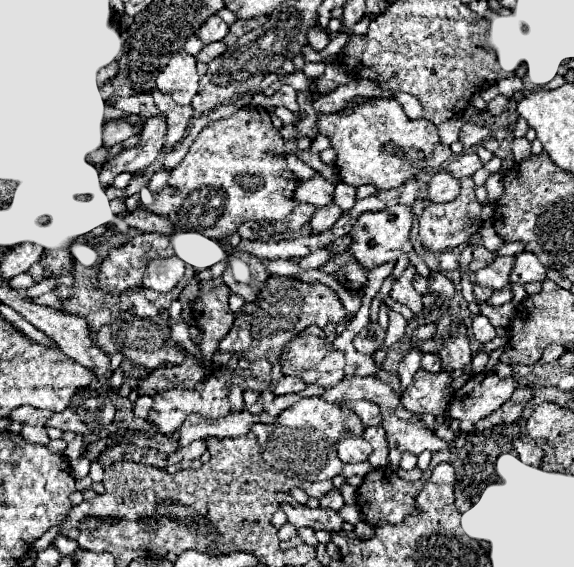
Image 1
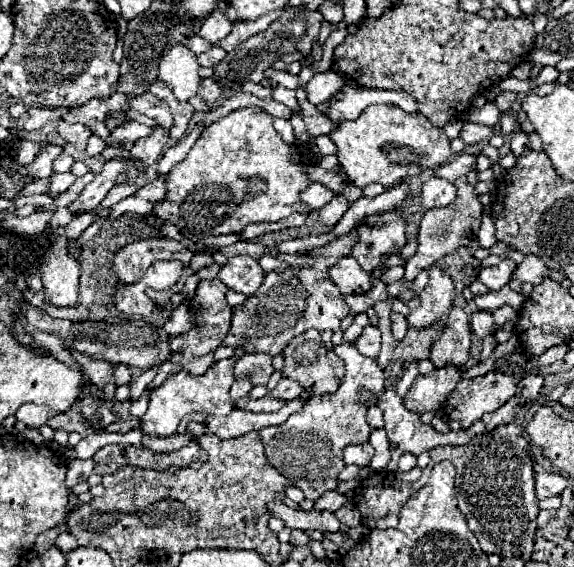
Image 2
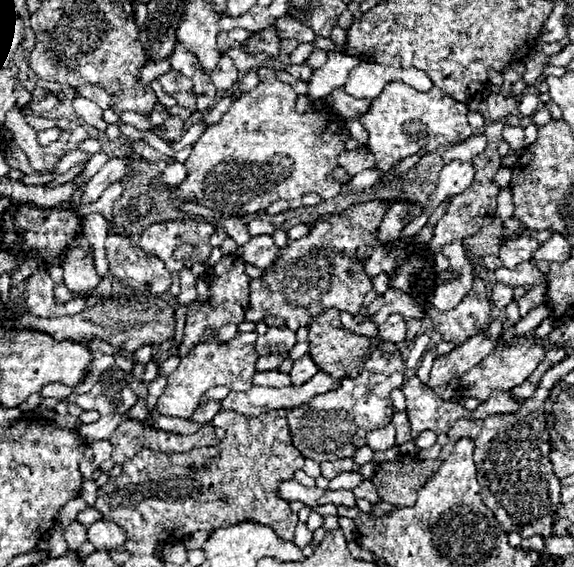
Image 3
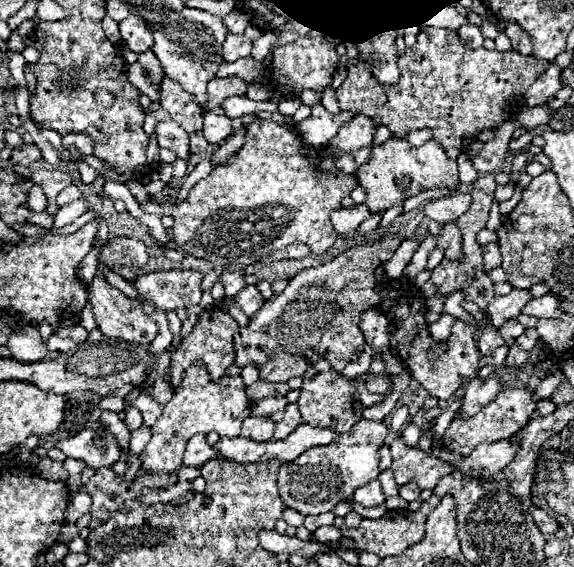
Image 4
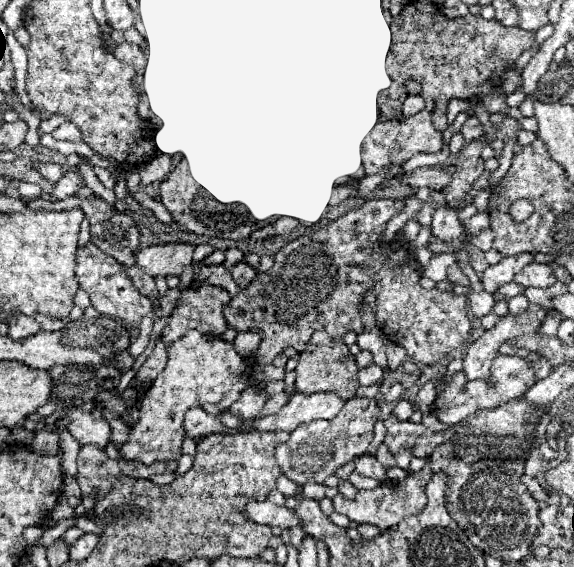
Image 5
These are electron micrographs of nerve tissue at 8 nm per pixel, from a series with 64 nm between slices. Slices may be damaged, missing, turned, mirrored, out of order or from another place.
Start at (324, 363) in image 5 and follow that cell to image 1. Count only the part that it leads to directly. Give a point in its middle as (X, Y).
(310, 357)

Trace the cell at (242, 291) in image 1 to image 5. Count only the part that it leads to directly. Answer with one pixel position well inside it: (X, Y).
(243, 274)

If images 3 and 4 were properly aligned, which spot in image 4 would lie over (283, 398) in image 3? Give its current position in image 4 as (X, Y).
(269, 449)

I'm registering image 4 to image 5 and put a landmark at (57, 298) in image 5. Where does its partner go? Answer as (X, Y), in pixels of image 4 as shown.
(66, 322)

